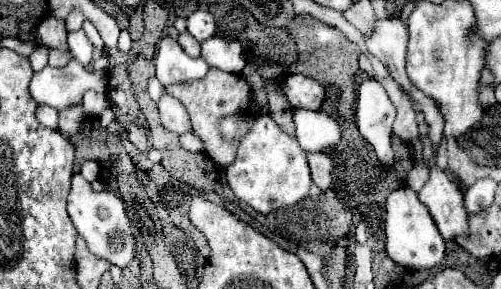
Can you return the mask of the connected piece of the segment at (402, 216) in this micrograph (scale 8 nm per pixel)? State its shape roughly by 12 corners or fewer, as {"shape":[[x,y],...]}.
{"shape":[[408,186],[386,200],[386,254],[430,270],[444,238]]}

